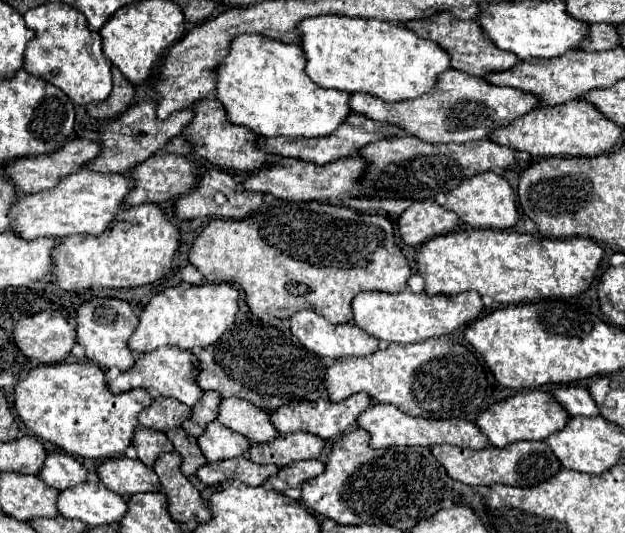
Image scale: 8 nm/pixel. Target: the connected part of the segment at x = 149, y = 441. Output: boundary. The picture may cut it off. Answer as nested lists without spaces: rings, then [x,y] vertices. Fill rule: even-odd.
[[[137,427],[133,445],[137,449],[139,461],[143,461],[147,467],[153,467],[155,461],[163,453],[175,451],[173,443],[167,439],[167,435],[163,431],[155,431],[155,429],[147,429],[147,427]]]

